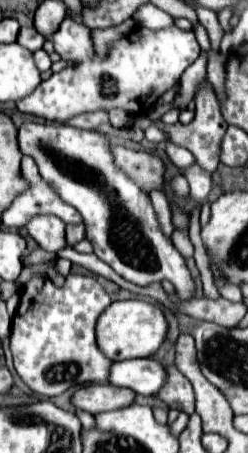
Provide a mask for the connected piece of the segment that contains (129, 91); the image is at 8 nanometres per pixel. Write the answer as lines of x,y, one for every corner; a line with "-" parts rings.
69,17
63,21
63,25
53,33
51,37
55,52
61,55
61,59
67,61
77,61
77,67
67,67
59,73
53,73
47,81
41,81
41,85
27,97
23,97
17,105
19,111
23,113
31,113
49,121
67,121
73,115
79,113
87,113
87,111
99,111
99,109
111,109
111,107
119,107
125,109
127,113
135,115
143,109
151,109
153,103
169,89
175,85
175,81
181,77
181,73
199,57
201,49
199,43
195,39
193,31
183,31
177,29
177,25
165,27
165,29
147,29
137,25
129,37
117,41
113,45
113,49
109,51
109,55
105,59
95,57
93,53
93,45
91,45
91,37
89,37
89,29
85,25
77,25
75,21
69,21

